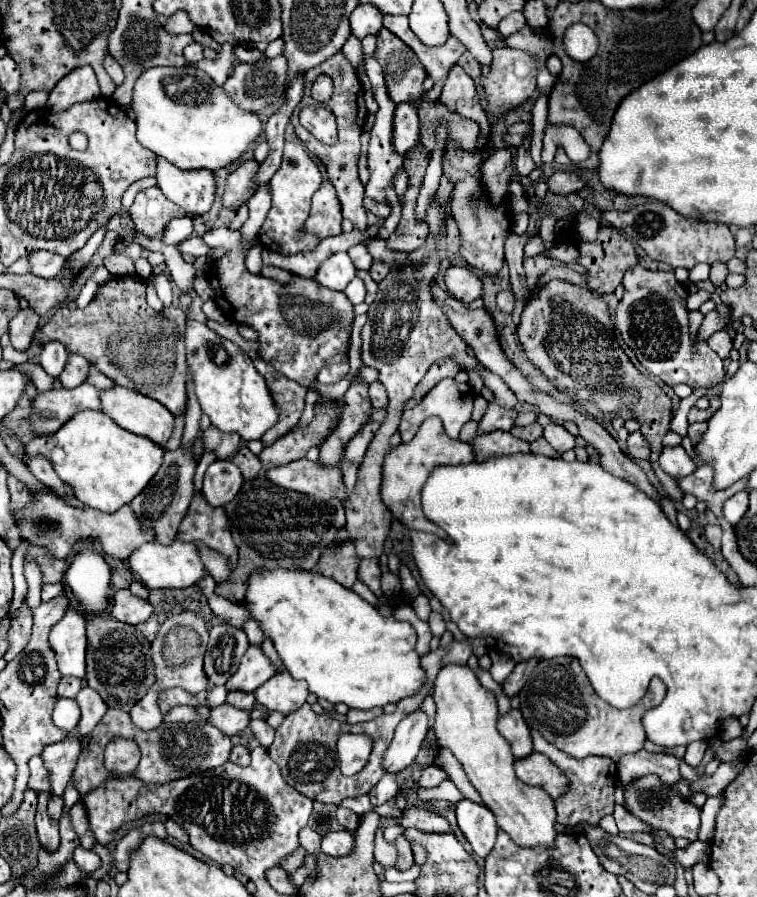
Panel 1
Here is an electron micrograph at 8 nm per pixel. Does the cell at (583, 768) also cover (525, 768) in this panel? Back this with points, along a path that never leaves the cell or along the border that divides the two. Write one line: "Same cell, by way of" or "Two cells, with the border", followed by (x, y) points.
Two cells, with the border (535, 752), (547, 755), (564, 772), (565, 778), (569, 778), (571, 781), (568, 792), (558, 800), (555, 800)

